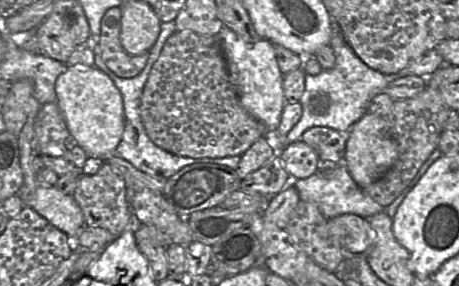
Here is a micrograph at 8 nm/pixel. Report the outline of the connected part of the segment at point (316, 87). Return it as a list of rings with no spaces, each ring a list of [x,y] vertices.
[[[333,20],[329,45],[335,55],[335,65],[331,69],[321,70],[317,75],[305,75],[305,88],[299,100],[302,107],[301,118],[284,139],[274,139],[278,152],[286,145],[301,139],[302,134],[312,127],[329,127],[347,134],[350,128],[367,113],[371,99],[378,93],[384,93],[386,86],[399,78],[399,72],[383,74],[368,67],[346,42]]]

